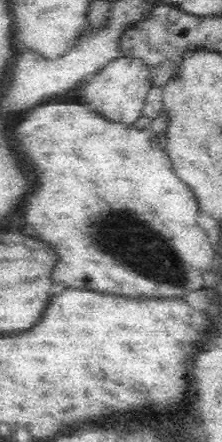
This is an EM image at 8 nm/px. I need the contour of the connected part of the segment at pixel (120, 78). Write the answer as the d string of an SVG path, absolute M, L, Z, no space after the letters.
M122 54L96 69L81 85L83 95L92 103L91 108L96 114L111 121L132 124L141 117L147 91L154 84L150 78L150 70L142 59Z

